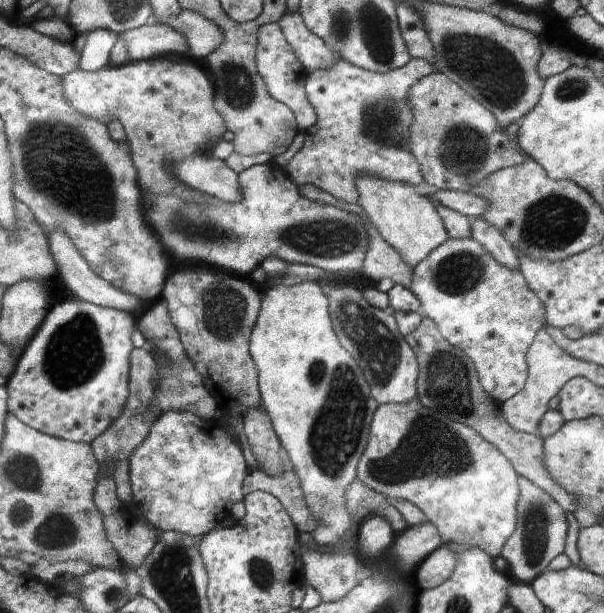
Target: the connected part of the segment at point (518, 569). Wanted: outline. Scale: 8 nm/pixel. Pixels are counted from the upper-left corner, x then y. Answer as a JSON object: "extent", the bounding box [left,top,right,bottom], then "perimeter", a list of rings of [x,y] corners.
{"extent":[502,477,568,584],"perimeter":[[[519,477],[519,514],[516,527],[502,548],[503,558],[508,562],[511,577],[521,583],[530,584],[549,569],[550,562],[566,547],[568,522],[566,512],[557,504],[550,494],[534,485],[528,478]]]}

